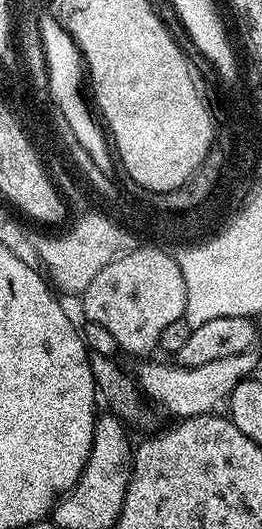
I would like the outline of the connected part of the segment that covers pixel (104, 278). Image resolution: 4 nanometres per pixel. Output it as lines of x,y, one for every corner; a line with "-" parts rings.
146,250
132,256
122,258
116,264
112,263
98,278
90,282
84,293
81,293
82,312
87,323
98,324
114,335
117,347
134,356
147,357
159,347
162,331
170,326
171,322
183,319
186,310
186,293
184,284
180,280
180,272
170,262
169,257
161,251

